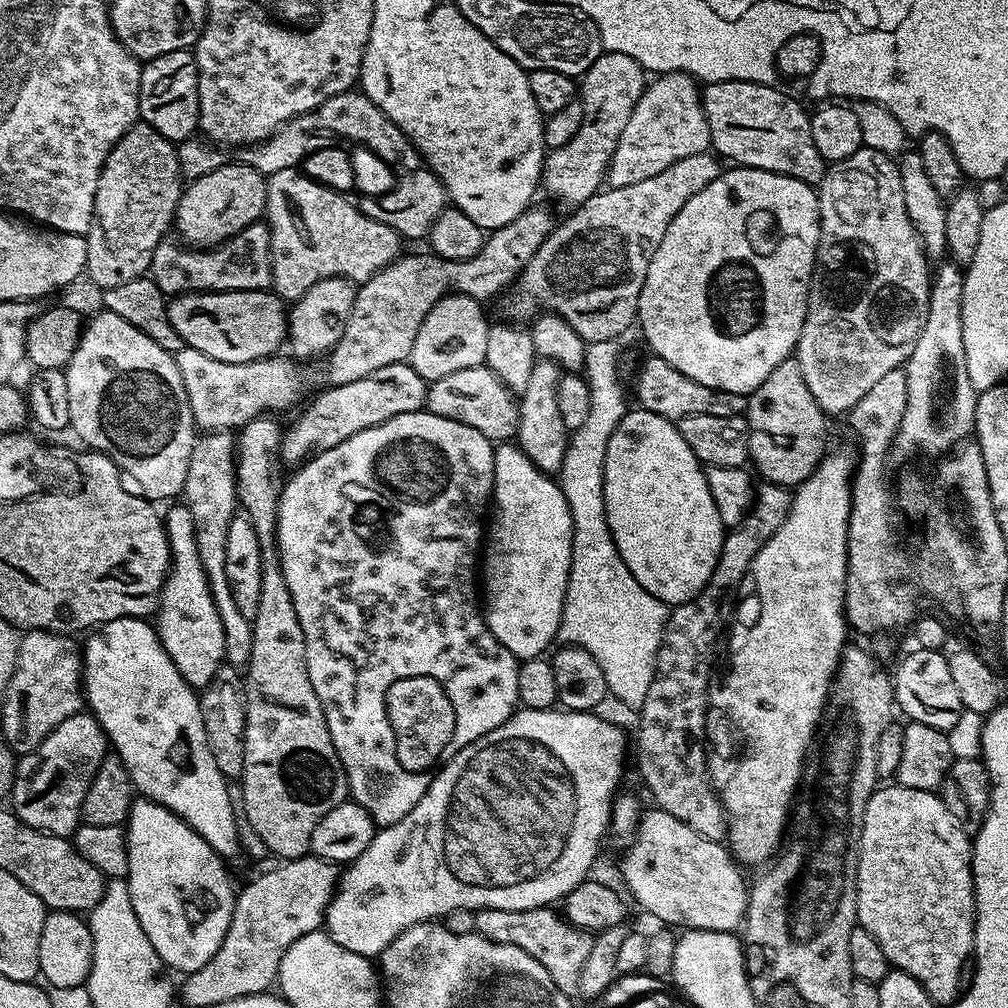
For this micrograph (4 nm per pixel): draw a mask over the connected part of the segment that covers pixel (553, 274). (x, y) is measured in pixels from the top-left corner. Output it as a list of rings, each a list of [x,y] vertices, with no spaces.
[[[711,151],[690,154],[690,158],[682,158],[674,162],[674,166],[666,166],[662,174],[646,178],[646,182],[634,182],[634,186],[621,188],[608,186],[591,196],[585,204],[568,214],[560,225],[557,223],[551,229],[540,249],[520,272],[514,289],[516,288],[516,300],[520,303],[521,314],[532,318],[537,315],[536,307],[547,310],[570,322],[570,326],[574,326],[574,330],[586,342],[623,337],[623,332],[631,324],[633,327],[637,319],[638,298],[642,294],[646,270],[650,266],[654,250],[661,248],[660,243],[668,233],[670,222],[674,222],[681,210],[696,199],[700,190],[710,186],[714,178],[721,176],[722,166],[719,163],[721,161]]]

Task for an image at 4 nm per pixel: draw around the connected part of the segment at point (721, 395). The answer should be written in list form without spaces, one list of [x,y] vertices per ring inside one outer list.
[[[652,354],[649,357],[636,376],[635,401],[647,412],[653,412],[673,422],[678,422],[690,414],[715,414],[717,418],[730,418],[744,416],[747,413],[747,395],[730,394],[726,390],[714,390],[710,386],[702,386],[702,382],[694,382],[694,378],[686,378],[682,370],[674,370],[674,366],[670,366],[660,356]]]

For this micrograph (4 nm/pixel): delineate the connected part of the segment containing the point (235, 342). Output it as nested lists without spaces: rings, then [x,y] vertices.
[[[190,292],[167,301],[168,317],[187,347],[226,363],[248,363],[279,353],[288,334],[289,313],[275,295],[258,292]]]

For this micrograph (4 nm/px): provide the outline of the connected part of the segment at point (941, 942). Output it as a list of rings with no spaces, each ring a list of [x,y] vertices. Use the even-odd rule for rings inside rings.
[[[880,786],[866,802],[857,858],[856,919],[859,927],[874,934],[889,965],[910,974],[935,1004],[952,1006],[960,999],[960,979],[966,976],[964,963],[969,963],[976,947],[972,840],[936,792]]]

